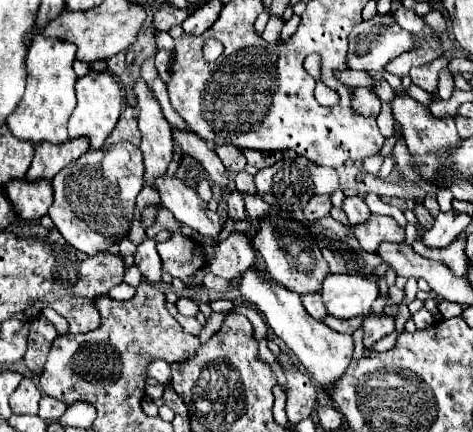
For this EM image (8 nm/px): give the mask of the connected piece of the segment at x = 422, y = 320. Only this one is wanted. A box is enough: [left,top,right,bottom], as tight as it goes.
[411,308,434,330]

